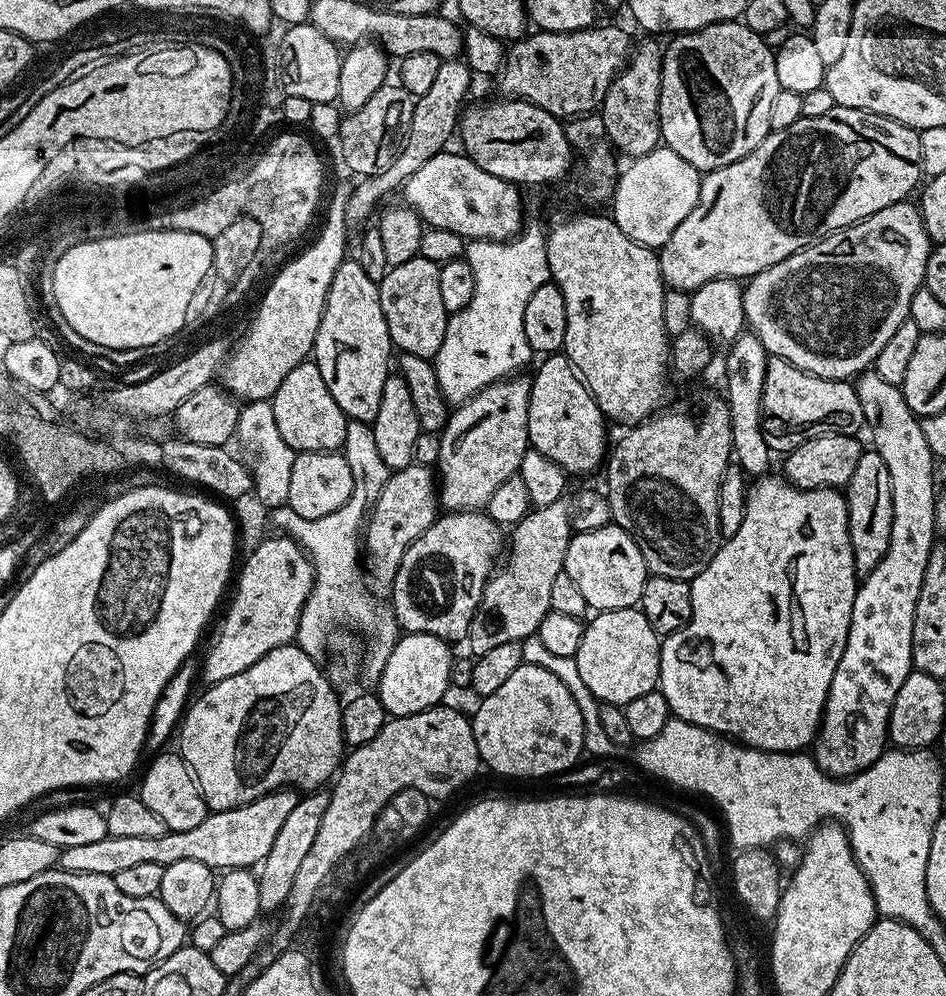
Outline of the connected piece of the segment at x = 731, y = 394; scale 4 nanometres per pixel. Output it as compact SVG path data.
M751 330L741 332L739 338L732 341L727 352L728 357L724 360L725 390L723 391L726 393L732 423L732 454L735 463L739 464L749 477L759 478L769 471L768 463L774 459L774 453L768 447L760 425L762 390L766 382L766 370L770 357L760 339Z

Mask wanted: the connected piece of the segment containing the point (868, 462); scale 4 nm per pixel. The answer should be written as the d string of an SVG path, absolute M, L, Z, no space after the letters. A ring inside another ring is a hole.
M866 450L858 458L854 478L846 485L848 501L848 529L850 546L854 550L854 566L857 573L867 574L882 562L890 546L890 526L894 522L894 502L890 494L890 470L875 450Z

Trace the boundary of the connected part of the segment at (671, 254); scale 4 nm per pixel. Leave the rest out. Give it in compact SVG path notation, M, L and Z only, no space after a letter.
M835 106L828 114L823 114L822 117L810 118L809 116L804 116L798 122L794 122L794 126L790 126L786 130L769 132L767 138L755 150L750 154L746 154L746 158L742 158L738 162L730 162L730 166L722 166L716 169L715 172L707 173L701 179L700 197L694 206L694 210L690 210L690 214L686 214L686 218L682 218L682 223L679 224L678 230L674 230L674 234L670 234L668 241L658 250L660 277L668 288L677 288L691 294L696 291L698 286L702 286L714 278L722 278L723 276L751 278L757 276L762 270L766 270L786 258L790 258L790 254L800 252L803 248L808 247L809 244L814 244L817 240L824 239L831 232L841 232L843 228L849 228L851 224L857 224L866 218L870 218L870 214L878 214L878 210L886 210L886 206L894 206L907 201L911 197L908 195L912 191L912 195L917 191L921 180L920 134L917 129L907 128L896 120L879 116L873 112L863 112L857 108Z

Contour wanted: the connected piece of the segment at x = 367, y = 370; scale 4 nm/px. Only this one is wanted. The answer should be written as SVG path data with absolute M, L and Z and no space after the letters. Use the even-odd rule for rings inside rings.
M345 258L330 283L311 355L322 370L326 390L334 394L334 402L349 420L371 422L378 414L392 352L394 345L386 330L386 314L382 314L379 283L364 273L355 258Z

